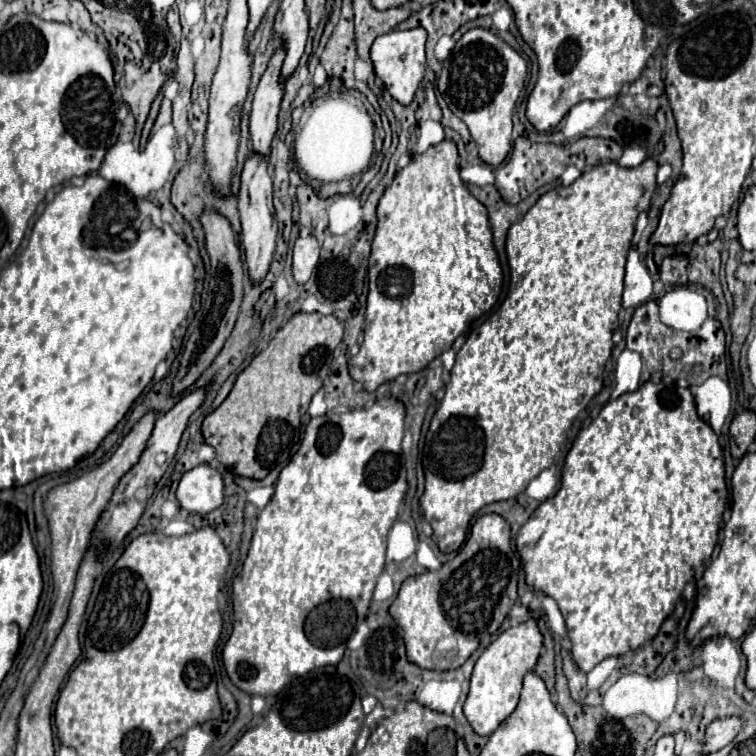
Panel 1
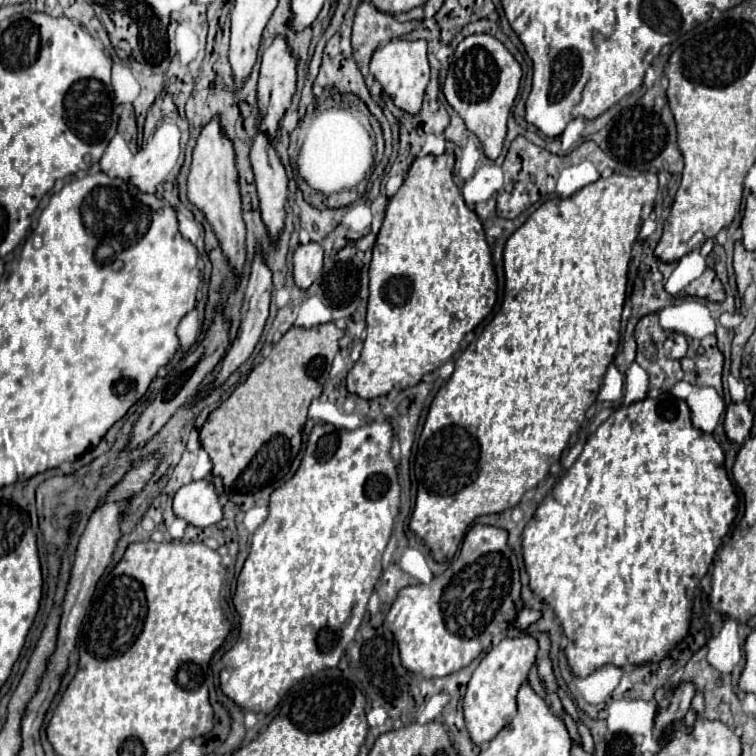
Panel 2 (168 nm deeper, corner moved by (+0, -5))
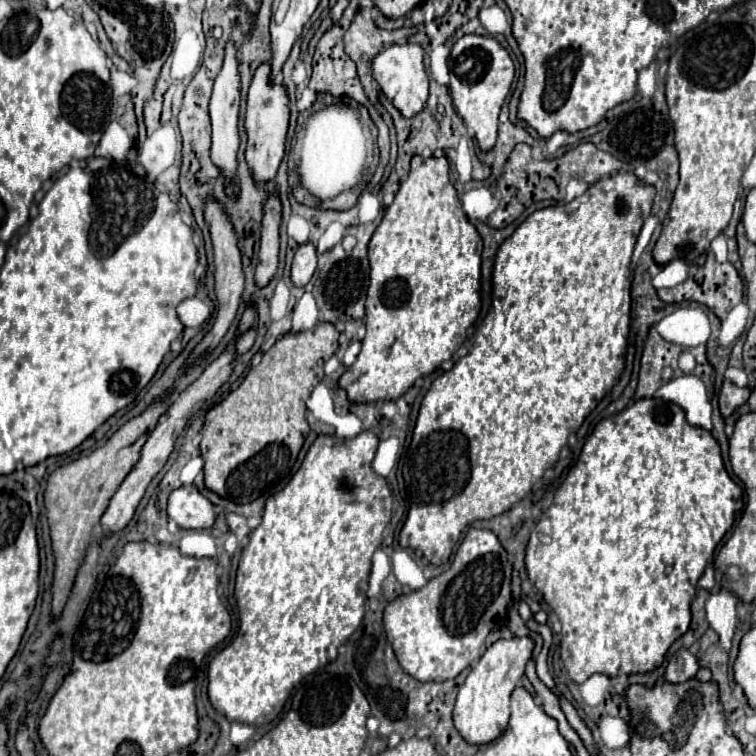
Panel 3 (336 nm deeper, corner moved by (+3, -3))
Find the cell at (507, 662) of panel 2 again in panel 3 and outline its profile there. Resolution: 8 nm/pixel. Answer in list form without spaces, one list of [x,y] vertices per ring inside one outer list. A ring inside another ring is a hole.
[[[530,637],[498,639],[492,643],[480,661],[472,667],[464,685],[458,691],[454,705],[454,727],[472,745],[484,745],[502,735],[510,719],[510,695],[524,675],[524,667],[532,657],[534,641]]]

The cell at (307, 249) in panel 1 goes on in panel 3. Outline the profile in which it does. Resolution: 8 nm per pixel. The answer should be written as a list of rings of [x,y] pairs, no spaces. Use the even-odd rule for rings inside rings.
[[[304,243],[298,247],[292,261],[292,283],[296,287],[304,287],[316,271],[316,247],[312,243]]]

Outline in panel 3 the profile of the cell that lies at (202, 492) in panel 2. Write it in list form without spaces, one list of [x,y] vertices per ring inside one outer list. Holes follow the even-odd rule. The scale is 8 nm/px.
[[[184,485],[176,491],[170,493],[168,497],[168,517],[176,521],[180,529],[210,529],[214,525],[214,505],[194,487],[194,485]]]

